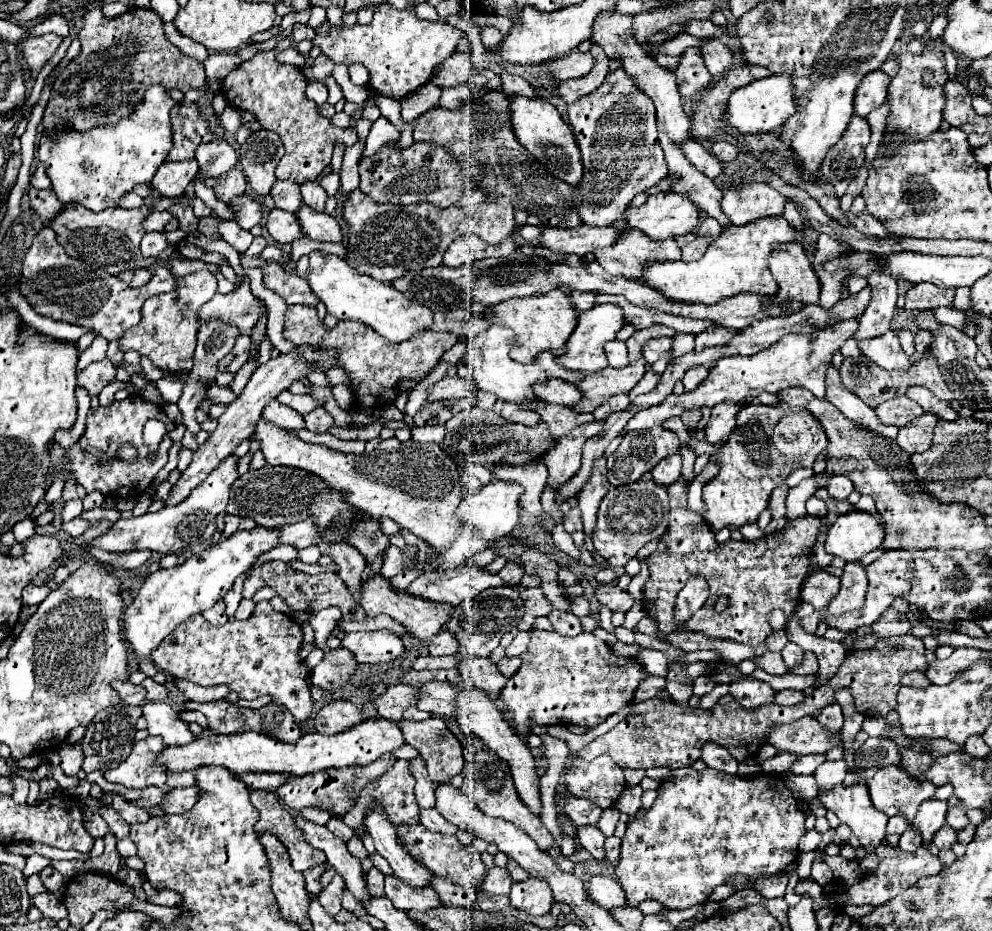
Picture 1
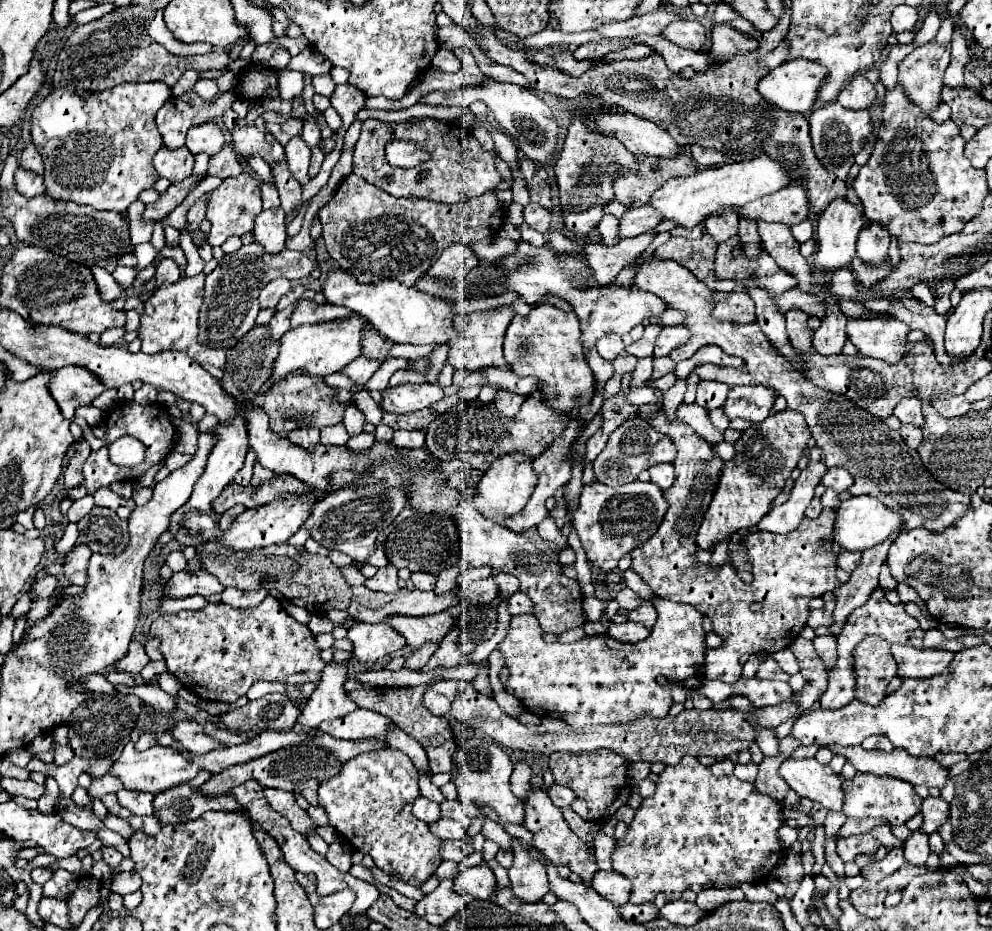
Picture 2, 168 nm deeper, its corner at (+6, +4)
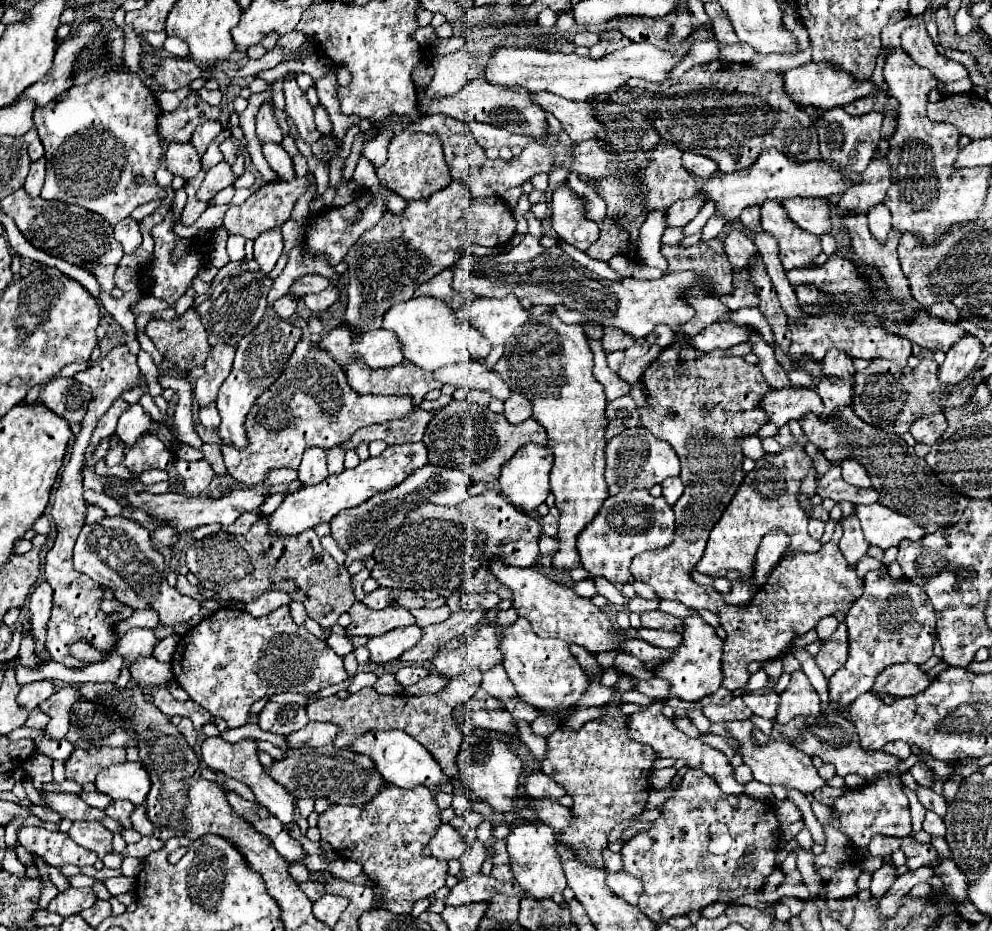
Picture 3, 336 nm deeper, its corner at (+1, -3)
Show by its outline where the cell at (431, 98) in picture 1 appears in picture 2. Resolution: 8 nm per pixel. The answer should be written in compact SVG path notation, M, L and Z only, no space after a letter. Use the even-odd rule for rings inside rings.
M490 81L486 85L480 87L462 87L458 91L432 91L424 97L420 97L420 103L428 103L428 105L460 105L460 107L468 107L472 101L484 101L498 127L510 135L514 139L514 143L518 145L518 149L532 161L540 163L540 165L552 165L552 157L556 153L558 147L558 123L550 111L550 107L546 105L546 101L536 95L534 91L520 87L520 85L512 85L512 83L498 83L498 81Z

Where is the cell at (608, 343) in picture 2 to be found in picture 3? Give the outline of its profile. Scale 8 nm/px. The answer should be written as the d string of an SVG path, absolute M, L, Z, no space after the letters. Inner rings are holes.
M603 328L603 350L615 352L615 350L627 350L633 346L633 336L625 336L625 332L617 332L617 328Z

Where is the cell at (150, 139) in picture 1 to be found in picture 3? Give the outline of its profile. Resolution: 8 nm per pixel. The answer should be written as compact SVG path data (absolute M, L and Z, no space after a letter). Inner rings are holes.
M95 70L95 78L89 84L73 86L57 100L35 110L35 128L45 146L47 176L41 190L41 198L59 200L65 204L77 204L99 216L103 216L111 226L127 218L137 206L165 198L165 190L155 184L155 170L163 156L161 134L157 132L161 108L157 98L139 80L137 74L127 70Z

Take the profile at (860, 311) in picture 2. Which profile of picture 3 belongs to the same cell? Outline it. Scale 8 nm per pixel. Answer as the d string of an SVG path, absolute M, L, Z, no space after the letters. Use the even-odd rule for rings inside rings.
M919 312L911 324L895 324L895 322L889 322L889 320L883 320L879 318L889 330L893 332L899 332L901 336L909 338L911 342L923 346L923 348L929 348L929 350L943 350L947 352L955 340L959 340L961 336L967 336L967 332L959 326L959 324L949 324L941 318L935 318L935 316L929 316L925 312Z

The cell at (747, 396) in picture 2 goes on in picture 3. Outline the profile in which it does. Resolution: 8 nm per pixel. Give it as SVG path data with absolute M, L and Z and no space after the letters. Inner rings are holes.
M783 388L771 390L761 402L761 408L771 416L771 422L783 426L791 420L801 420L807 414L819 416L823 412L821 398L813 388Z

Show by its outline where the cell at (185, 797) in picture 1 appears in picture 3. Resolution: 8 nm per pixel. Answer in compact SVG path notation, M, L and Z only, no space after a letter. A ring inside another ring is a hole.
M333 746L287 752L285 760L273 762L273 766L265 768L265 772L275 782L285 786L285 790L291 792L295 798L327 798L333 804L359 806L359 808L365 808L365 804L369 804L369 800L377 796L377 790L387 786L387 782L377 772L369 756L351 750L337 750Z

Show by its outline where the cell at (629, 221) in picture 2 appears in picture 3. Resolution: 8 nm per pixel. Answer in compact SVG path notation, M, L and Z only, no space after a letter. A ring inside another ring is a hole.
M701 192L693 194L691 198L685 198L685 200L677 200L669 212L667 212L667 226L685 226L689 224L697 212L703 208L705 204L705 196L701 196Z

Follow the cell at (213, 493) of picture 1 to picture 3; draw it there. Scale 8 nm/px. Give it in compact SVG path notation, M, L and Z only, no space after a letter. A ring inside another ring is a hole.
M267 308L267 314L261 318L261 324L257 324L257 328L253 328L253 332L249 332L249 336L245 336L239 342L237 352L235 352L233 370L229 378L221 384L219 398L217 398L217 410L221 414L221 424L217 432L223 442L235 444L237 448L245 448L245 444L249 444L245 436L245 428L243 428L245 416L255 404L257 396L265 392L277 380L277 376L281 376L295 344L301 340L301 334L303 332L299 326L279 318L273 310Z

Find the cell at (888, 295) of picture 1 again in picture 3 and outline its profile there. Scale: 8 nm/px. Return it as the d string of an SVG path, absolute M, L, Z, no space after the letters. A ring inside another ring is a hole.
M883 204L873 206L867 212L869 218L869 230L877 240L885 240L887 232L891 230L891 216L889 216L889 208L885 208Z

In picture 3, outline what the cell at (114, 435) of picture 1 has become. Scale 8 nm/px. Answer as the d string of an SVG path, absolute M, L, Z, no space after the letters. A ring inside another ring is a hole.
M153 434L139 436L137 444L133 448L127 448L125 452L127 454L123 466L127 466L127 470L133 474L141 474L151 468L169 470L175 462L175 454Z

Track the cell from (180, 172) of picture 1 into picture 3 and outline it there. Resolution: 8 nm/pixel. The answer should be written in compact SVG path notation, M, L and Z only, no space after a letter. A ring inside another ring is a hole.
M171 142L165 152L165 164L171 174L183 176L185 180L197 176L201 170L201 156L191 144L177 144Z

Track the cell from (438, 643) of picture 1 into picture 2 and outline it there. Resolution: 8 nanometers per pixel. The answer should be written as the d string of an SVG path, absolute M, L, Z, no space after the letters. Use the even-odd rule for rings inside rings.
M424 643L416 651L406 651L406 655L404 655L406 657L406 667L408 669L422 669L436 649L438 649L436 643Z

